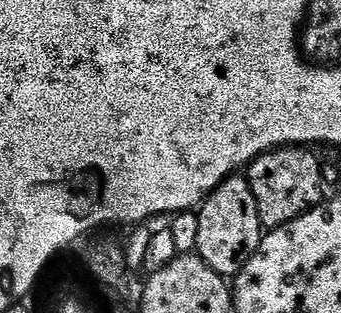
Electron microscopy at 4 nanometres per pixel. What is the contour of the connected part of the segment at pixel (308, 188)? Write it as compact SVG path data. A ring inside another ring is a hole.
M284 147L270 149L252 161L245 170L249 187L253 187L253 199L257 199L257 215L261 215L264 230L276 229L301 215L305 215L313 206L325 197L323 183L323 165L307 147Z

